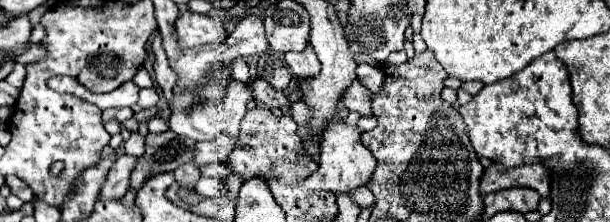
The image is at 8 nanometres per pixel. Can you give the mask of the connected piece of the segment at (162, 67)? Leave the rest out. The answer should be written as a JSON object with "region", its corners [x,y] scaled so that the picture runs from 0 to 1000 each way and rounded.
{"region":[[[261,162],[251,180],[251,243],[254,243],[254,288],[251,288],[251,306],[254,306],[257,378],[264,387],[267,432],[280,459],[280,450],[287,441],[284,387],[287,387],[290,342],[287,342],[287,324],[277,306],[277,270],[274,270],[274,243],[270,243],[270,225],[267,225],[267,207],[264,207],[264,171],[261,171]]]}

